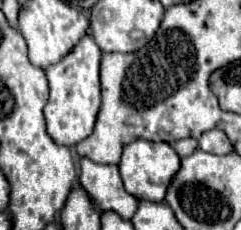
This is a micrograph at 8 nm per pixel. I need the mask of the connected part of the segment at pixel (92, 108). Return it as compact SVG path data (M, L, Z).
M85 34L67 56L63 56L57 64L51 64L45 70L49 80L49 102L45 106L47 132L57 144L75 146L93 132L95 118L101 106L101 86L99 86L101 54L103 52L93 42L93 38Z

